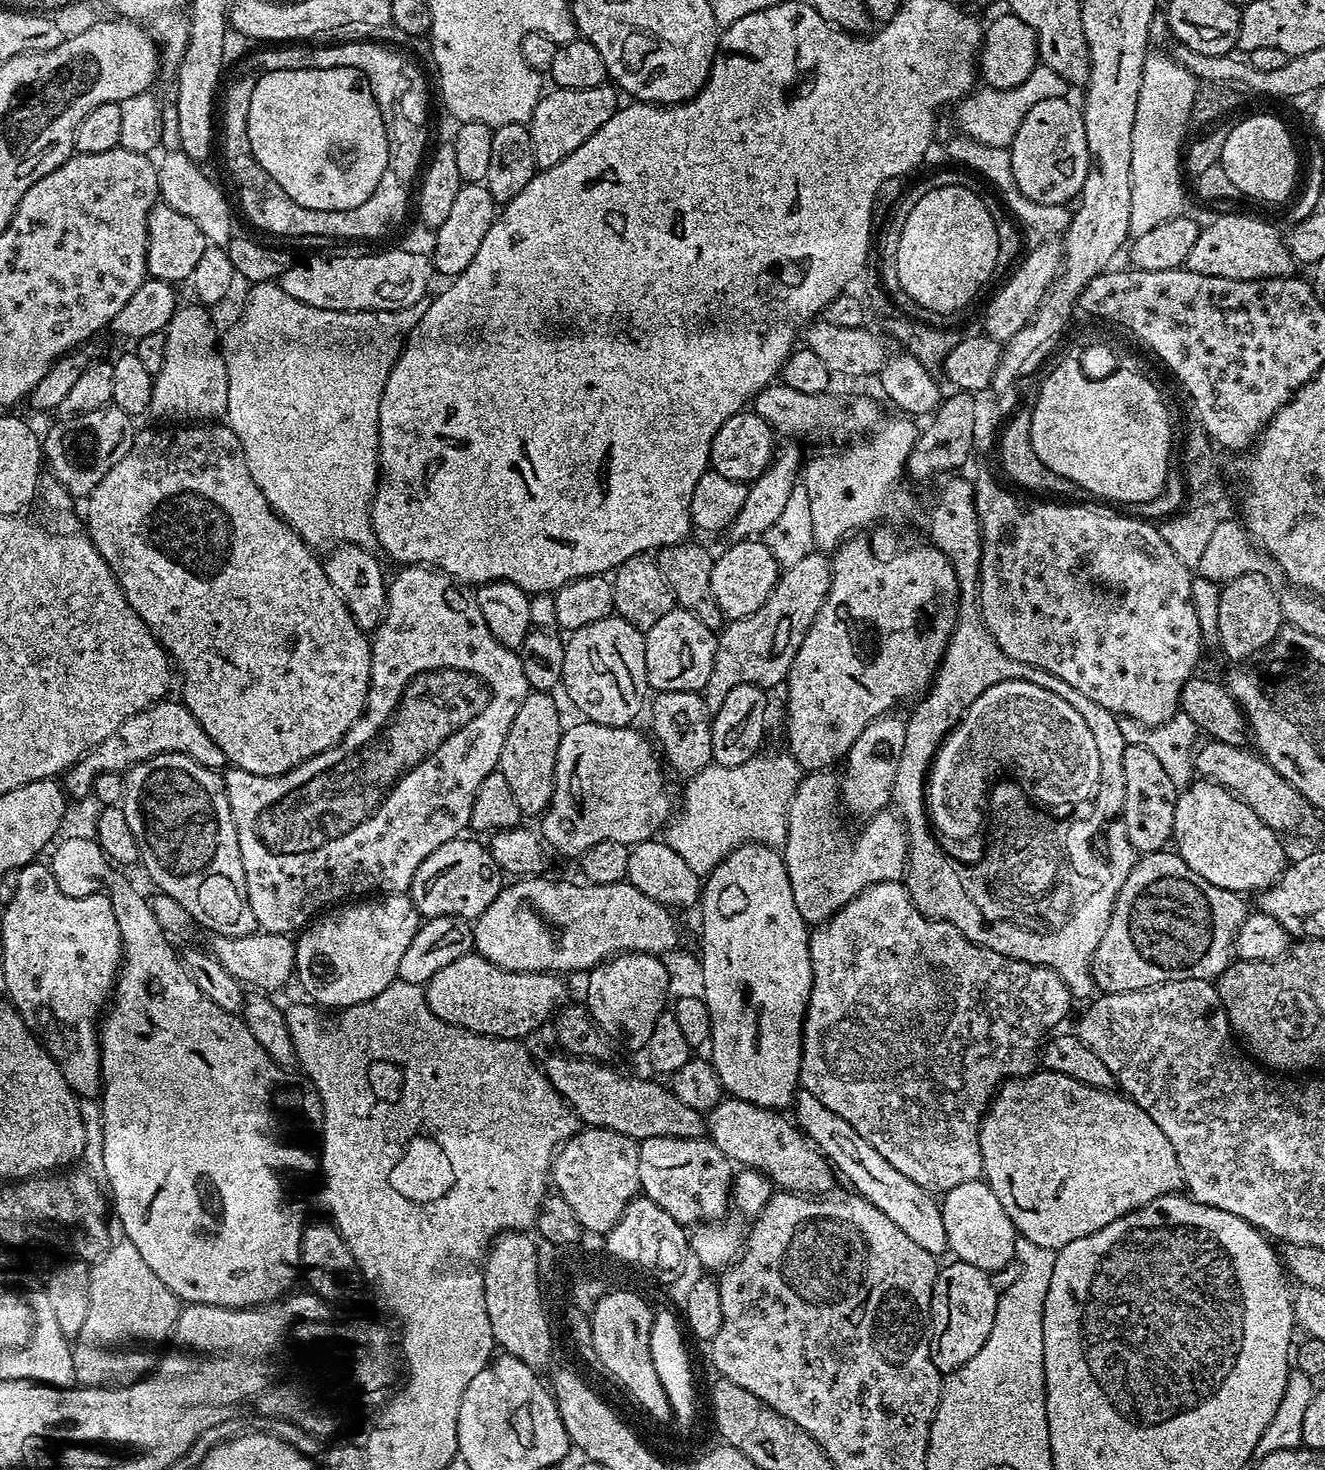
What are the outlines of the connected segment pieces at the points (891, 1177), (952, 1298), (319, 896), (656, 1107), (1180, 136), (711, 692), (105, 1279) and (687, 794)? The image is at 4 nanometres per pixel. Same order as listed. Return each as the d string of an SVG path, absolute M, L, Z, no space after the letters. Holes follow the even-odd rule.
M801 1089L794 1098L794 1109L796 1108L796 1116L794 1115L795 1123L808 1139L816 1145L816 1147L827 1157L829 1163L855 1187L855 1193L870 1201L874 1206L877 1206L907 1237L931 1256L940 1258L943 1257L943 1252L949 1251L948 1238L946 1234L946 1226L942 1220L942 1210L938 1203L937 1197L929 1192L927 1188L920 1187L913 1179L906 1177L900 1170L895 1170L878 1150L874 1149L871 1142L862 1138L860 1134L852 1126L850 1122L846 1122L841 1115L830 1110L829 1107L820 1101L816 1095L810 1094L808 1091Z
M961 1260L951 1263L937 1271L932 1287L932 1361L941 1374L966 1366L966 1362L986 1346L986 1338L990 1338L990 1330L994 1330L998 1295L989 1273Z
M410 564L399 571L388 584L388 602L380 625L374 629L370 640L372 687L368 689L368 705L338 744L308 760L312 763L312 770L308 774L312 776L314 772L320 774L318 770L330 770L330 776L318 780L316 788L332 790L332 772L354 770L356 774L360 768L362 774L362 770L372 770L374 766L380 770L382 758L410 752L410 738L416 738L416 728L422 730L422 738L438 738L438 742L448 738L456 740L458 736L458 768L442 768L444 778L436 790L436 784L432 782L426 782L430 790L422 788L410 792L406 786L402 786L394 794L386 796L374 814L360 818L362 822L356 828L332 834L332 820L328 820L328 830L324 824L320 824L320 820L316 822L314 818L308 818L306 822L302 820L296 826L288 826L288 772L277 776L255 776L241 768L229 767L223 773L224 793L232 807L238 850L242 850L242 866L246 870L250 910L254 910L259 931L296 934L308 928L325 910L341 902L368 898L373 894L407 893L412 887L418 866L422 866L425 858L438 850L438 846L457 839L463 833L460 831L469 827L474 794L478 794L482 778L497 771L506 734L530 691L526 670L522 670L521 653L493 638L469 585L455 580L449 572L435 566ZM430 722L438 722L438 726L426 728L424 724Z
M559 1055L550 1057L542 1064L544 1077L585 1125L609 1128L637 1142L646 1138L698 1140L705 1135L705 1113L686 1106L682 1098L674 1095L671 1087L664 1085L663 1088L652 1080L635 1080L632 1076L623 1076L596 1058Z
M1153 51L1146 58L1144 69L1142 70L1142 90L1138 94L1138 110L1134 118L1134 130L1132 131L1132 161L1130 162L1130 170L1132 171L1132 189L1130 190L1130 230L1129 237L1141 236L1147 234L1149 230L1154 230L1154 226L1162 226L1162 222L1166 222L1170 218L1181 215L1185 211L1184 208L1184 184L1180 181L1180 172L1182 176L1182 149L1185 147L1186 139L1184 135L1190 129L1190 121L1192 119L1192 103L1194 102L1194 94L1196 93L1196 85L1198 81L1196 77L1191 76L1181 64L1172 59L1171 55Z
M815 550L795 566L781 571L770 598L762 602L758 611L741 620L725 623L719 629L714 666L702 690L709 713L716 713L734 686L757 684L759 688L772 690L775 684L783 685L787 681L794 654L798 654L798 646L802 646L802 638L806 638L830 590L831 581L831 559L823 551Z
M126 1238L117 1239L90 1269L90 1310L72 1349L76 1379L84 1386L135 1382L153 1367L152 1347L173 1335L181 1301Z
M791 754L784 756L751 756L742 766L722 766L711 763L706 770L687 781L688 789L684 792L684 809L677 811L667 825L666 843L694 870L694 874L707 877L713 868L717 868L728 855L749 842L783 846L788 837L788 807L802 779L800 763Z

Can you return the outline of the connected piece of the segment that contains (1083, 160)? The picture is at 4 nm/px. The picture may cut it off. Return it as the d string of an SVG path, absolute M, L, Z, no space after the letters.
M1054 99L1038 102L1025 116L1018 132L1010 145L1012 153L1014 179L1018 189L1026 198L1033 200L1037 206L1064 204L1067 200L1075 201L1088 177L1090 161L1086 146L1086 130L1081 109L1067 104L1067 99Z

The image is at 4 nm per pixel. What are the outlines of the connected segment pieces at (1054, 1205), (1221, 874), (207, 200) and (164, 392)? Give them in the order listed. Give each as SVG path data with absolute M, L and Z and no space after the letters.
M1037 1070L1031 1076L1005 1080L1000 1085L992 1103L988 1105L988 1111L980 1121L980 1149L984 1158L983 1179L992 1187L994 1194L998 1194L998 1202L1002 1202L1006 1214L1010 1214L1017 1233L1025 1240L1053 1250L1065 1248L1078 1238L1086 1238L1086 1234L1094 1234L1098 1230L1102 1230L1102 1226L1106 1226L1142 1206L1152 1205L1159 1196L1175 1193L1179 1189L1176 1187L1181 1187L1182 1184L1180 1163L1176 1157L1174 1146L1170 1146L1170 1138L1166 1138L1166 1134L1158 1126L1158 1122L1154 1122L1154 1118L1150 1118L1150 1114L1146 1114L1146 1110L1142 1110L1131 1098L1119 1091L1083 1084L1066 1074L1051 1070Z
M1200 778L1179 793L1174 818L1174 848L1206 882L1241 894L1259 893L1277 883L1286 867L1281 837L1239 796Z
M174 150L157 161L161 201L165 207L190 217L203 232L209 245L227 247L234 235L232 210L223 192L200 170L201 165L181 150Z
M199 303L177 307L163 333L166 338L166 354L162 370L152 381L151 415L165 416L168 422L212 422L223 417L228 410L228 371L224 353L218 343L218 332L212 325L212 316L207 307Z

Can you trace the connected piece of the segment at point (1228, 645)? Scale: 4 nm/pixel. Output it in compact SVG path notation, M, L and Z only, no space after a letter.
M1250 572L1221 587L1217 637L1232 662L1244 662L1247 656L1263 653L1285 623L1281 597L1270 581L1263 572Z

